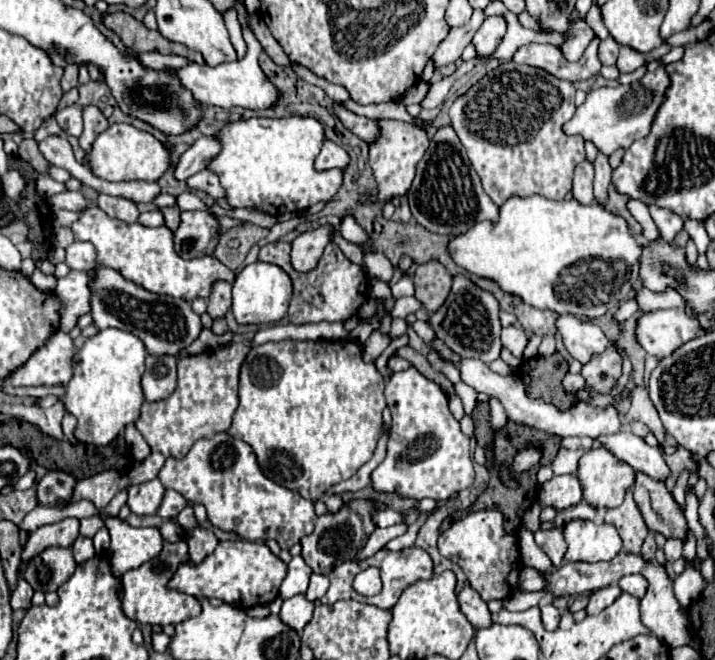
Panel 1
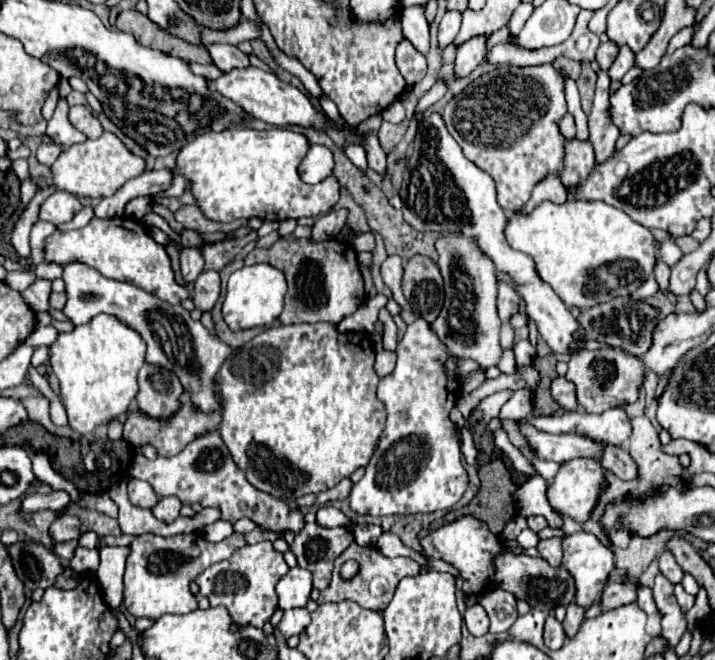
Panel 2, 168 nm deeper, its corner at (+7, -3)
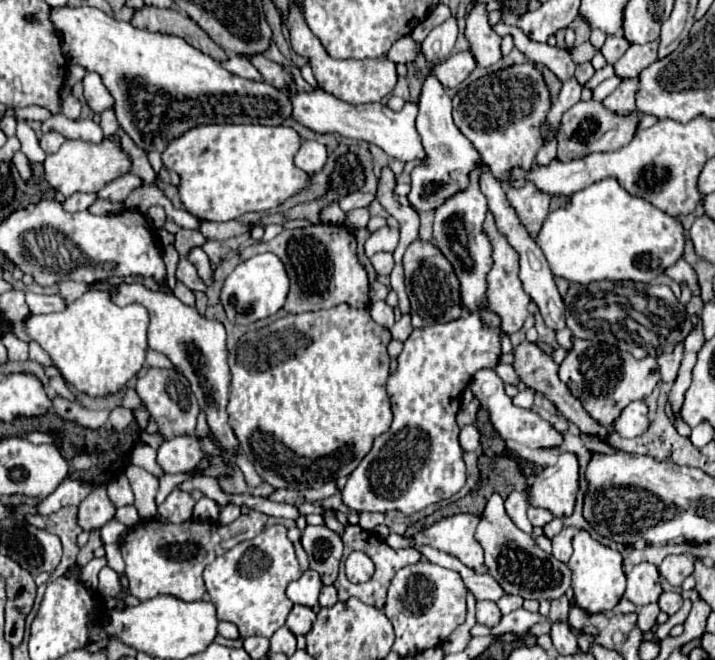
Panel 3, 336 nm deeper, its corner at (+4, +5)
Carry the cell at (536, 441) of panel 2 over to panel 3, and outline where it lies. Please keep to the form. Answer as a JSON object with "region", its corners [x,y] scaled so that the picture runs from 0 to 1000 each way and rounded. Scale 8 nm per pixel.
{"region":[[[677,558],[674,564],[666,564],[657,576],[657,591],[663,594],[663,600],[671,606],[671,612],[685,624],[685,636],[691,642],[691,648],[697,652],[697,658],[705,664],[705,667],[719,667],[724,673],[733,673],[738,679],[747,679],[747,682],[755,682],[755,679],[769,679],[769,676],[780,676],[786,670],[786,658],[780,652],[775,652],[766,639],[761,639],[752,627],[741,624],[741,621],[733,621],[733,618],[722,618],[716,612],[716,603],[708,600],[705,594],[705,579],[702,573],[685,561],[685,558]]]}

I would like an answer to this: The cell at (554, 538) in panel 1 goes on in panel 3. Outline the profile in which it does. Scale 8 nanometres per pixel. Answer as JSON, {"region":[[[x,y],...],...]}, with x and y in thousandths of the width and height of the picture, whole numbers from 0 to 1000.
{"region":[[[797,797],[797,800],[786,800],[786,806],[780,812],[775,812],[772,818],[772,839],[778,848],[783,852],[794,852],[800,842],[800,815],[808,806],[808,800]]]}

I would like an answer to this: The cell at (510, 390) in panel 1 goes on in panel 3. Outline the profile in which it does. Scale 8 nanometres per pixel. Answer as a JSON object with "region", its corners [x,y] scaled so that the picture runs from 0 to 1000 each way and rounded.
{"region":[[[884,609],[870,621],[870,630],[859,639],[859,652],[870,664],[890,664],[898,661],[909,648],[906,636],[906,615],[895,609]]]}

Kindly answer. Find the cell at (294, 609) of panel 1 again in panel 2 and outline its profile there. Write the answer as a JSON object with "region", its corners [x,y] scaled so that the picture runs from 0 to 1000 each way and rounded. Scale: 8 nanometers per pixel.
{"region":[[[407,921],[396,927],[396,936],[390,942],[390,958],[401,970],[410,961],[421,961],[432,942],[435,942],[435,930],[429,921]]]}

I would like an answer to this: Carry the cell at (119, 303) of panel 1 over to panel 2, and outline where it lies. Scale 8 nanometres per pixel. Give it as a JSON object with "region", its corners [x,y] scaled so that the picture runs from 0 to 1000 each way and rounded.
{"region":[[[113,394],[94,397],[88,403],[88,424],[94,442],[94,461],[88,473],[105,494],[127,488],[136,476],[161,479],[166,488],[197,506],[206,521],[208,552],[222,552],[250,570],[253,582],[264,588],[267,606],[278,621],[295,624],[298,618],[303,618],[306,609],[301,606],[298,570],[306,564],[312,545],[323,536],[323,524],[287,500],[281,488],[270,485],[256,464],[239,464],[231,455],[222,455],[220,448],[189,436],[189,430],[183,427],[147,421],[141,412]]]}

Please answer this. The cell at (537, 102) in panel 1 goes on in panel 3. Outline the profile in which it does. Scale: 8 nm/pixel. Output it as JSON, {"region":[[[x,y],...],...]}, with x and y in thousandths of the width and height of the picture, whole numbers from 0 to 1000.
{"region":[[[733,94],[683,112],[652,136],[643,136],[632,155],[638,191],[699,276],[708,276],[708,267],[702,267],[708,255],[719,255],[719,248],[741,255],[741,248],[747,248],[747,236],[758,224],[755,188],[769,167],[769,142],[752,103],[741,103],[741,97]]]}

